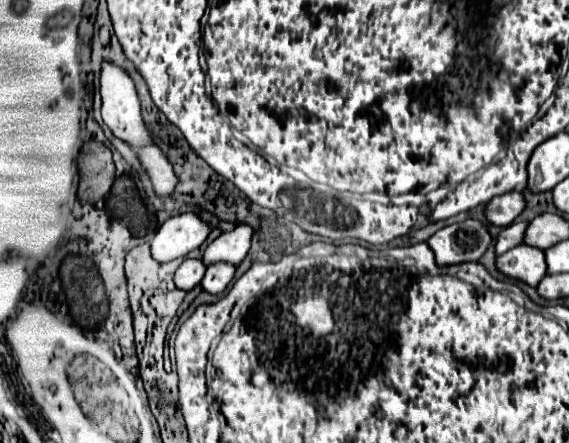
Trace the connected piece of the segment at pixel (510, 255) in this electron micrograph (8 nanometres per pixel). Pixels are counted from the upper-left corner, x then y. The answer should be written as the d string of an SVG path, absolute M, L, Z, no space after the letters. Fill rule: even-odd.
M524 244L498 256L496 268L504 276L526 282L528 286L538 286L538 282L546 276L544 252L532 246L524 246Z

